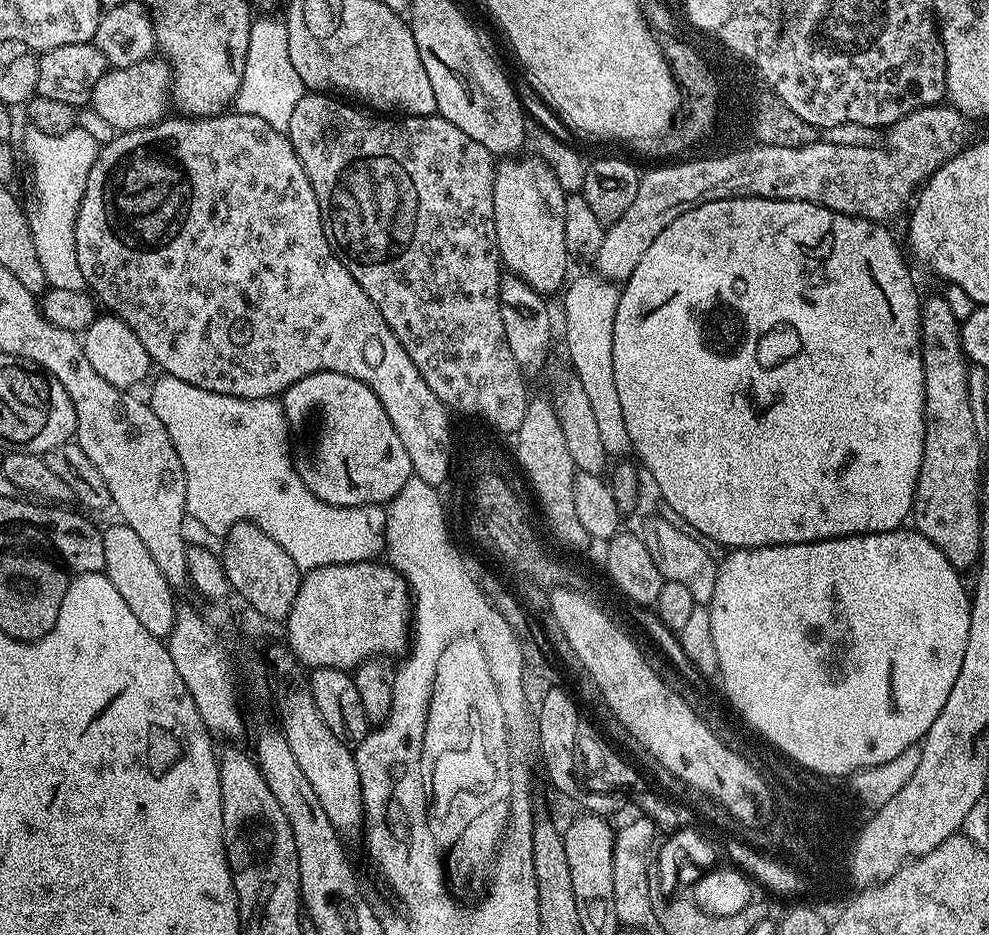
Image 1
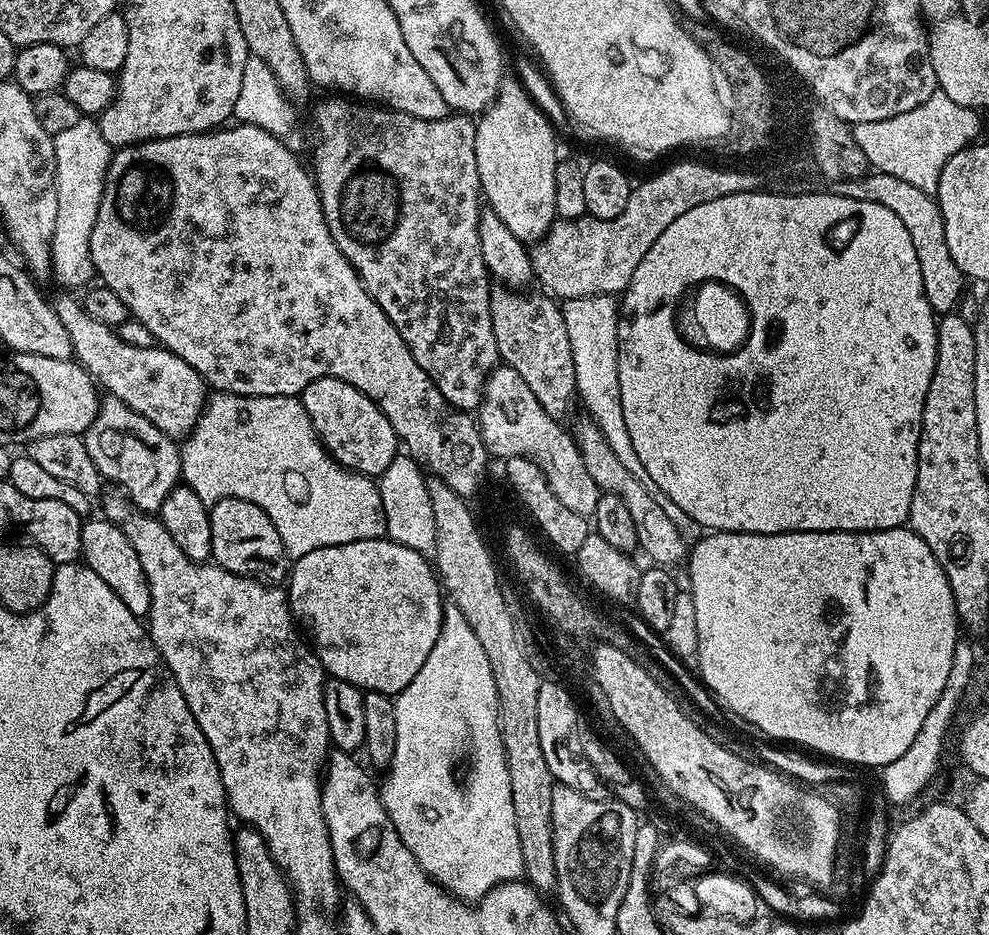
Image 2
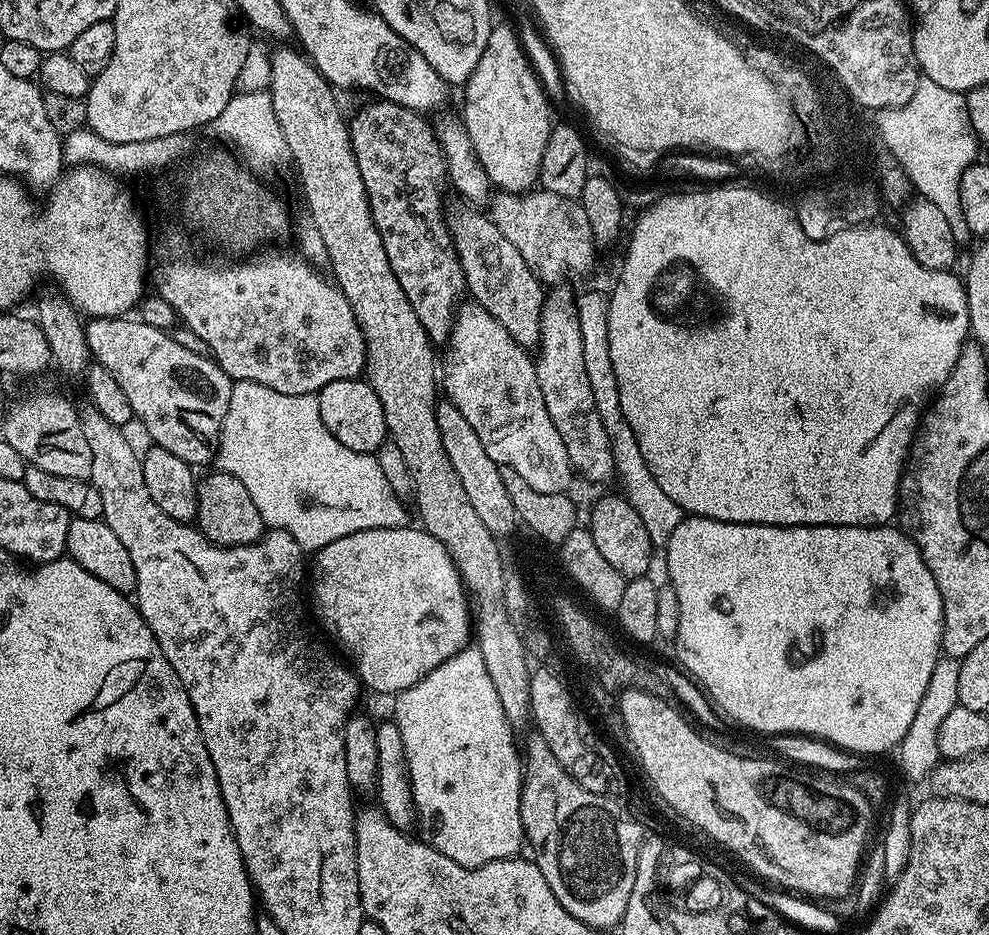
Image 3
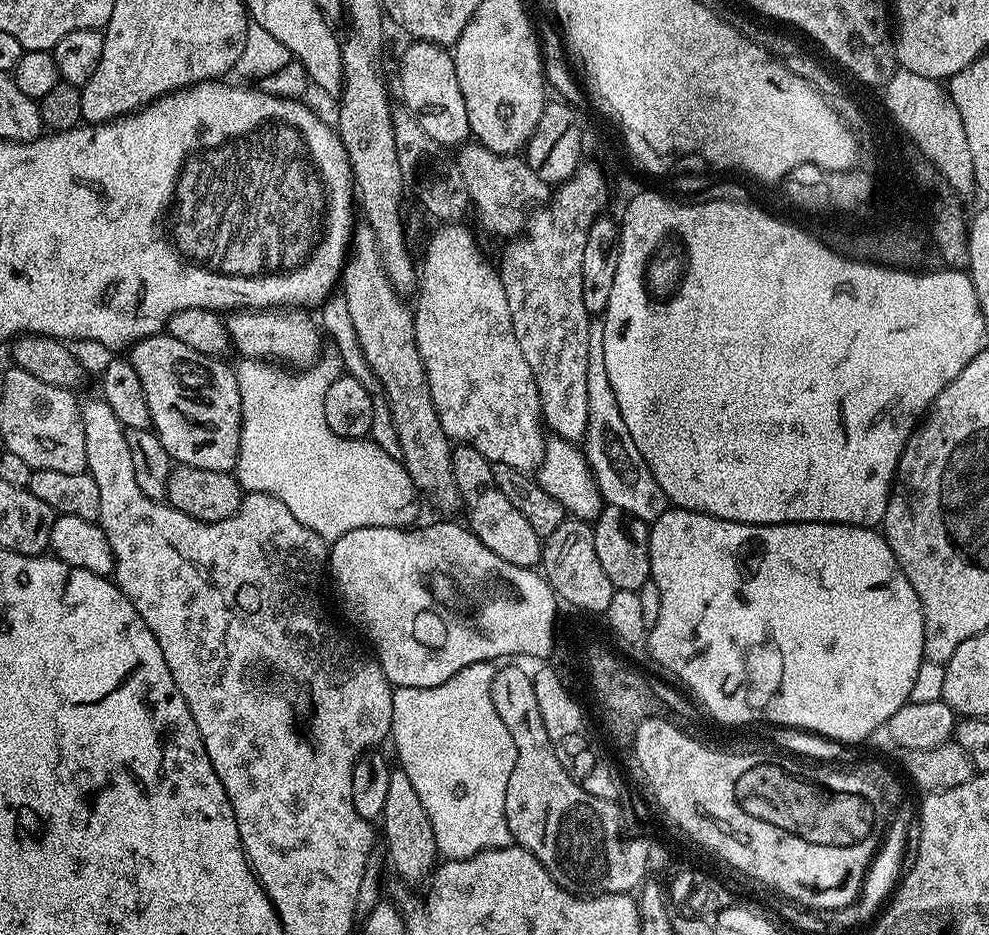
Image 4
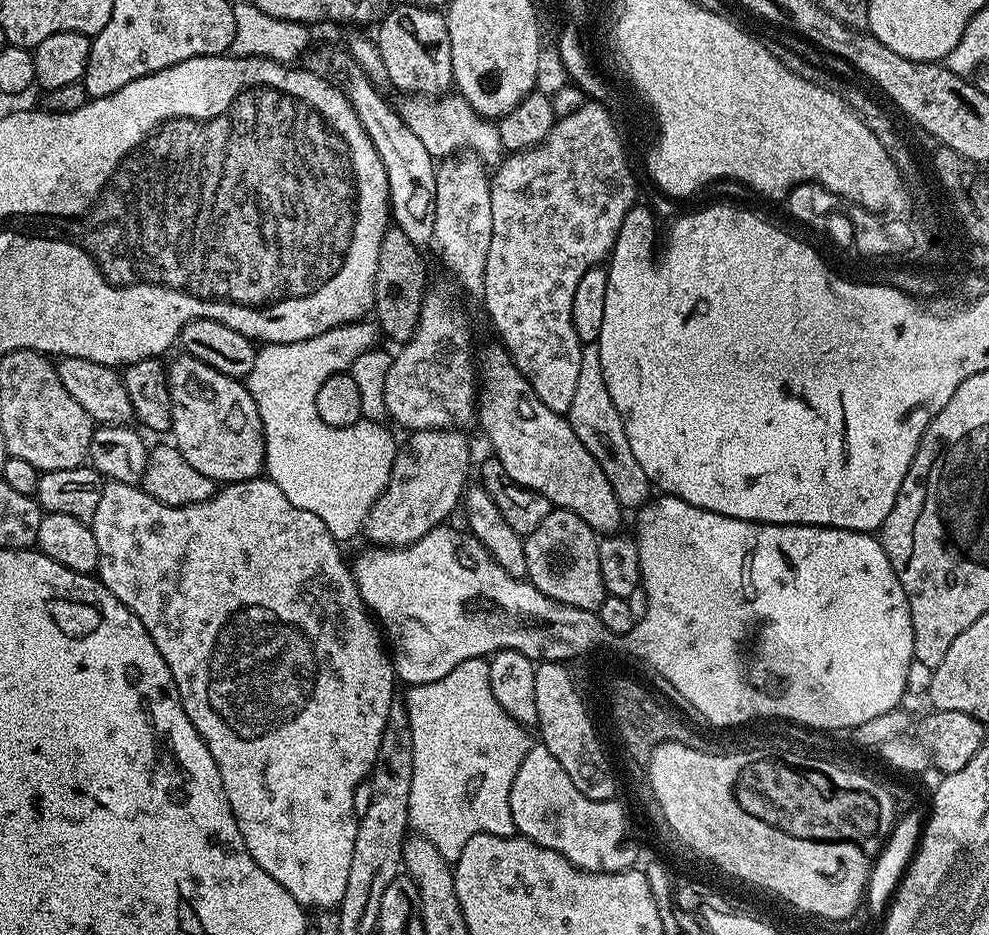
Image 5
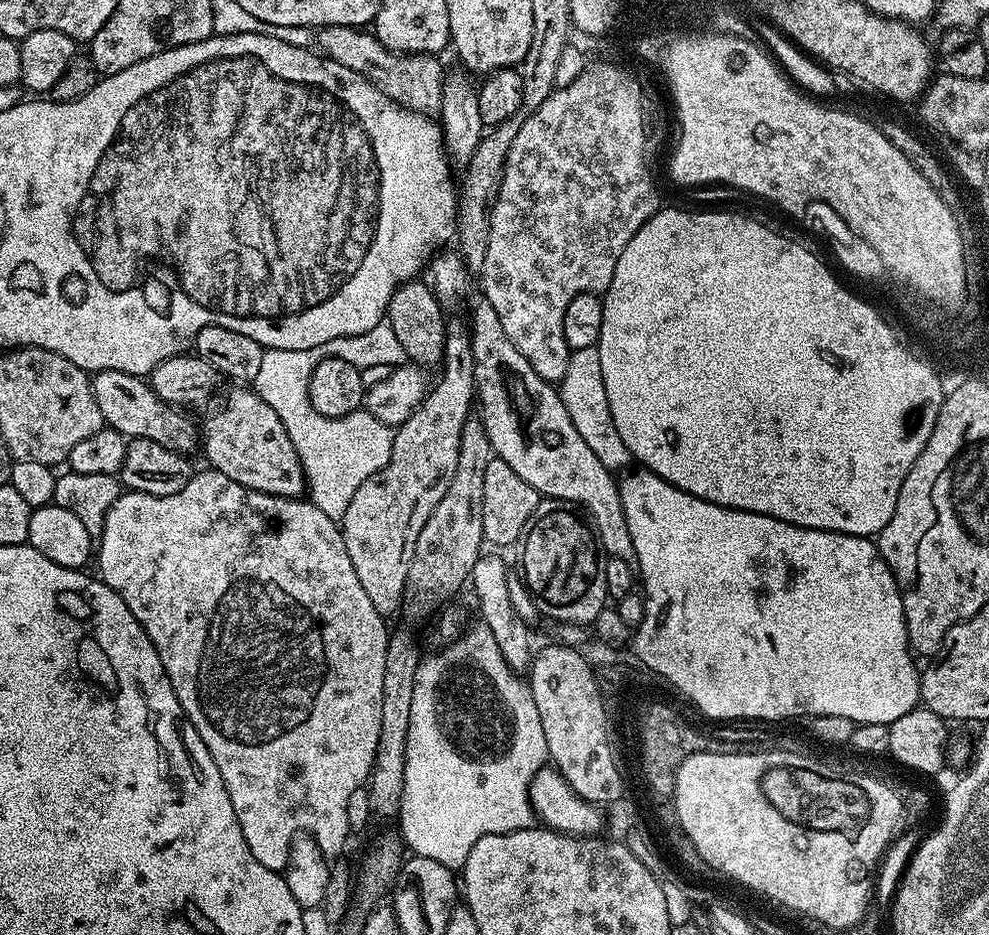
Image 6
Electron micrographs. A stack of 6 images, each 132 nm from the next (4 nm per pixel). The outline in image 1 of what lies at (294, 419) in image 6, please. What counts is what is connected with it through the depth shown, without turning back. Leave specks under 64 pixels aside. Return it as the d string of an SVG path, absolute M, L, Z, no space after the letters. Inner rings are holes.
M160 374L157 377L156 381L151 381L152 409L158 414L162 426L166 426L166 434L170 434L174 450L178 450L178 458L182 458L188 516L196 519L210 535L223 538L238 522L249 520L270 534L301 570L376 560L379 552L381 555L385 551L386 511L381 505L343 508L327 504L308 489L306 482L302 482L296 472L293 453L288 453L290 429L284 417L284 405L279 399L234 398L190 386L173 376Z

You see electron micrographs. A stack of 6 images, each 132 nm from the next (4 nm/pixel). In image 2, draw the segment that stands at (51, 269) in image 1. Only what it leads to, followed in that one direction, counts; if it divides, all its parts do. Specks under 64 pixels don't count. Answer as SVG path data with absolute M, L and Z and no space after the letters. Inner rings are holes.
M82 116L75 126L53 137L55 142L55 192L58 194L57 221L51 238L53 279L64 286L85 287L95 279L95 268L89 258L90 233L104 193L105 174L113 149L102 138L99 123Z

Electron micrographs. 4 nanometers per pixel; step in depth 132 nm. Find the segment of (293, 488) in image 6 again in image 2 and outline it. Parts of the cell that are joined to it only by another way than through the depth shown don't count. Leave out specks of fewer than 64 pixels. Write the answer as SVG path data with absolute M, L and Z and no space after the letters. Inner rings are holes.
M60 296L53 299L51 305L62 326L66 326L66 334L70 334L75 359L107 395L117 396L130 406L130 410L138 410L142 418L150 418L150 422L167 436L187 437L210 395L198 370L194 370L190 362L182 362L178 354L159 346L143 348L123 340L117 329L109 328L98 318L90 318L77 297L75 300L72 296Z

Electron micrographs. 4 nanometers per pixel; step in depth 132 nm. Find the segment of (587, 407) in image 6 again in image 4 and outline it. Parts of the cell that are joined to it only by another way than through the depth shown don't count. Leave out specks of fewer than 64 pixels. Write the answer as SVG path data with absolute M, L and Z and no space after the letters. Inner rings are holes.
M596 318L588 325L588 333L590 334L590 354L586 362L586 406L588 407L588 425L586 426L586 434L582 441L582 451L588 465L592 468L592 476L596 480L596 485L600 491L600 496L607 506L618 506L618 510L626 510L626 514L634 514L634 518L645 522L657 520L662 513L667 512L670 507L670 501L666 498L666 494L660 487L656 485L656 479L650 474L650 470L646 466L646 462L642 458L642 454L638 454L638 446L634 446L634 438L630 438L630 430L626 430L626 422L622 422L622 410L618 410L618 398L614 398L614 390L610 390L610 378L606 378L606 358L602 358L602 330L604 329L603 319Z

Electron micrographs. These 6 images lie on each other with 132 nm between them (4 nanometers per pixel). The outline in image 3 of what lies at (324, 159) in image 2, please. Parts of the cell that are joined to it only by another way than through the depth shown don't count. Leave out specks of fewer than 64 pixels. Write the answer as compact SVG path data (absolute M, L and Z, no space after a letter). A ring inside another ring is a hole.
M376 98L373 101L373 104L358 109L348 120L354 158L366 186L374 226L378 226L378 234L382 234L382 246L386 246L386 258L390 258L390 270L394 270L394 278L398 278L402 294L410 298L410 306L414 306L414 314L418 314L418 322L422 322L433 345L440 346L452 333L456 309L460 307L466 292L462 266L446 219L444 155L435 127L427 124L421 113L389 100Z

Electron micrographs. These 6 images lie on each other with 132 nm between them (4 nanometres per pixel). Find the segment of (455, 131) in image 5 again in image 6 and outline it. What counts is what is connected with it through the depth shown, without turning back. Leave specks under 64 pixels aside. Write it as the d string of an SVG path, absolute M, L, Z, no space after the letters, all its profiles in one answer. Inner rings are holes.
M336 25L319 29L318 48L329 60L362 74L375 88L382 90L382 94L386 94L400 107L409 108L412 112L439 113L440 103L444 100L442 90L446 68L439 64L436 56L426 54L410 56L391 52L389 48L382 46L382 42L378 42L375 34L363 27Z

